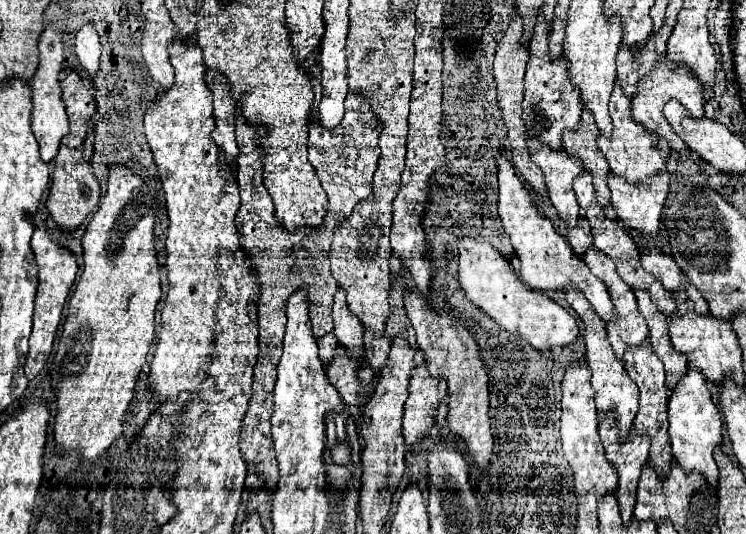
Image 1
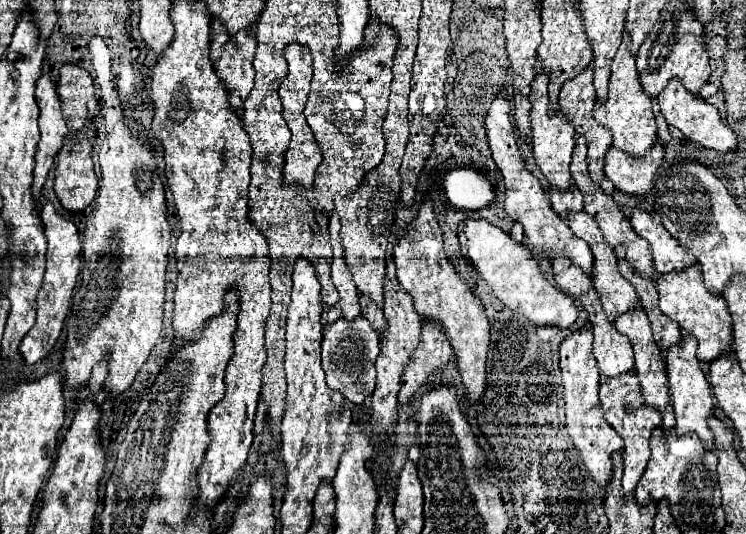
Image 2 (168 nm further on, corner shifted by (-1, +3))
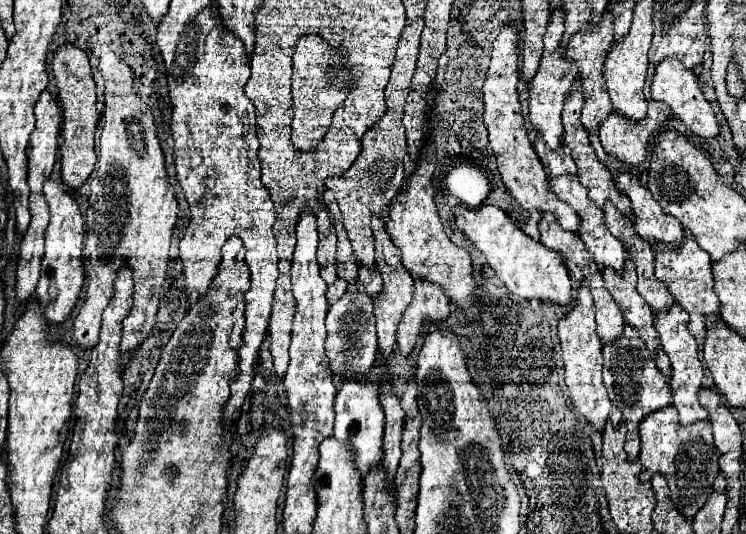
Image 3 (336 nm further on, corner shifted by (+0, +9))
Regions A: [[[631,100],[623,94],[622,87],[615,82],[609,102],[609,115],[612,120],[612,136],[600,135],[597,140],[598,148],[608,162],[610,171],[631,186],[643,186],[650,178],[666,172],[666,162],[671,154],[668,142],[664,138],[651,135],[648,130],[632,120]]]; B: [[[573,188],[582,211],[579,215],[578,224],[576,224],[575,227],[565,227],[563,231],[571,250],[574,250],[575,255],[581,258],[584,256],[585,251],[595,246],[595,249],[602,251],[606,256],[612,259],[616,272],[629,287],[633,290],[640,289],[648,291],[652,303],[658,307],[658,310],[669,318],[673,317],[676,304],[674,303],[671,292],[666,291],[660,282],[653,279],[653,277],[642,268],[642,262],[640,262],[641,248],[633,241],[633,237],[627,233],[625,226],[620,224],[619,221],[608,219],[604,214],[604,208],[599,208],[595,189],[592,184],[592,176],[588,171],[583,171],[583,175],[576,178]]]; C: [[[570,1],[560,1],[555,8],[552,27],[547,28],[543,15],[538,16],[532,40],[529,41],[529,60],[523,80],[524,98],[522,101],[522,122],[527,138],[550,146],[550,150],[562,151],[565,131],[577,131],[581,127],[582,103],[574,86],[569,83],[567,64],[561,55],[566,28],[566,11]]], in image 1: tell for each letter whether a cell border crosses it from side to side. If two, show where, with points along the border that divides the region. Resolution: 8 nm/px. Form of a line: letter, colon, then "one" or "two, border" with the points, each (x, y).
A: one
B: two, border (582, 210), (589, 225), (594, 245)
C: two, border (549, 29), (547, 39), (549, 56), (553, 60), (558, 57), (560, 58)

